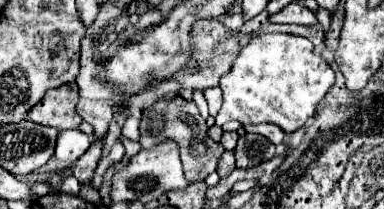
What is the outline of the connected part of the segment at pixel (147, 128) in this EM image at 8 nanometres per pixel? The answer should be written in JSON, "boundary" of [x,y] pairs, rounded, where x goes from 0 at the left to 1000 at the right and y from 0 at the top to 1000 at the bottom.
{"boundary":[[[453,464],[443,483],[417,474],[417,483],[396,493],[391,512],[380,512],[370,531],[365,694],[375,713],[391,713],[391,703],[401,703],[401,694],[411,694],[417,675],[432,675],[432,665],[453,665],[464,684],[479,828],[484,828],[484,856],[495,876],[500,866],[526,866],[526,856],[536,856],[542,828],[563,818],[563,780],[568,780],[573,742],[583,732],[583,703],[542,656],[542,598],[526,569],[510,493],[490,483],[490,474],[474,474],[474,464]]]}

